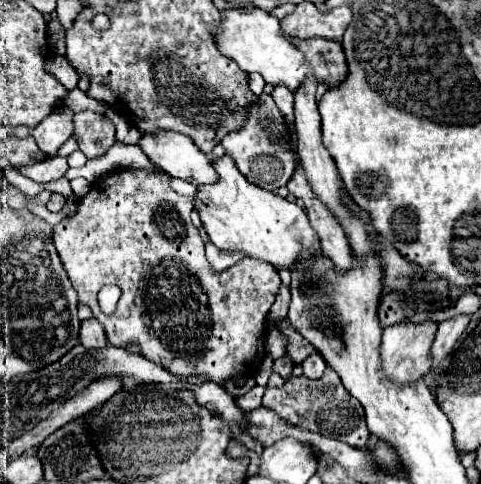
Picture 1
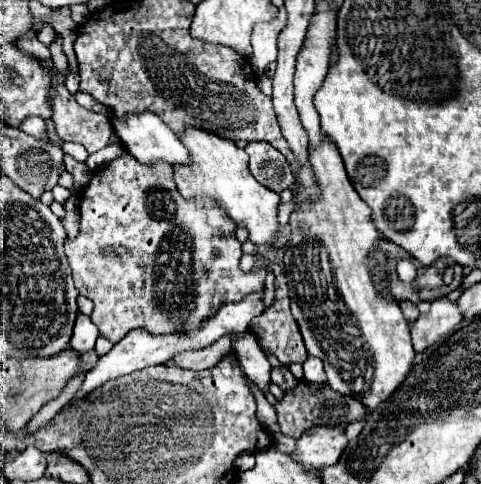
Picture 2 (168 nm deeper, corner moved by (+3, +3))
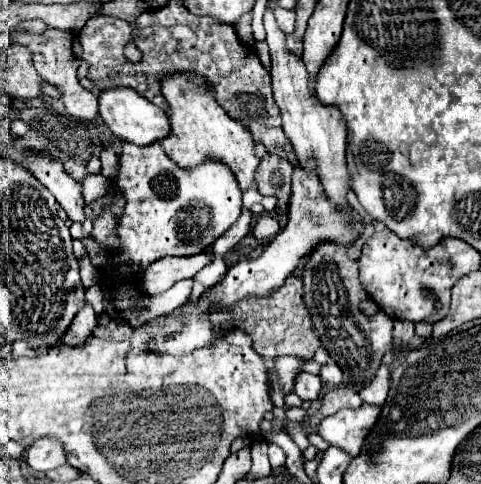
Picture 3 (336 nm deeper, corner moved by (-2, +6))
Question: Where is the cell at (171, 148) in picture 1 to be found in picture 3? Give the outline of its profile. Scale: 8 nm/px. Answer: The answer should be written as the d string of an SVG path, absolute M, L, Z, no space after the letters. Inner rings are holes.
M111 88L99 94L99 116L111 128L115 136L125 142L133 142L137 146L147 146L159 142L169 132L169 116L159 106L145 100L139 92L131 88Z

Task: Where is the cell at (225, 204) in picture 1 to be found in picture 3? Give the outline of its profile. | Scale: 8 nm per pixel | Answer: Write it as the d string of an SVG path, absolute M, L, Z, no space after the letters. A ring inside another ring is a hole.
M193 72L165 76L161 82L161 94L167 100L171 122L171 132L161 140L161 146L171 160L175 160L183 168L193 168L195 164L201 164L207 156L211 156L223 160L223 164L227 164L235 172L241 190L255 186L255 170L259 166L259 158L253 150L255 140L251 132L243 128L243 124L237 124L215 102L215 94L211 92L211 86L203 76L195 76Z

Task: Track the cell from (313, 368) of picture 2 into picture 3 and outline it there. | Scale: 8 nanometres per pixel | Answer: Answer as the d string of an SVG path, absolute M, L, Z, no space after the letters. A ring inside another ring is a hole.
M335 360L327 362L323 368L321 368L321 380L329 382L333 388L341 386L343 384L343 370L339 368L339 364Z

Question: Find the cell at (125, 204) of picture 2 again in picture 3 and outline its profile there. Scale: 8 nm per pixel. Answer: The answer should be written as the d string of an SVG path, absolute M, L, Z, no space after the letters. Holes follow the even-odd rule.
M159 142L149 146L123 144L113 190L105 196L107 206L103 214L93 222L93 236L107 250L107 266L101 272L115 274L111 276L115 292L137 288L137 278L163 256L193 256L203 252L241 214L241 188L227 164L207 158L199 166L185 170L167 158ZM113 190L119 190L127 200L121 216L111 214ZM125 258L131 260L129 272L127 276L119 276L117 262Z

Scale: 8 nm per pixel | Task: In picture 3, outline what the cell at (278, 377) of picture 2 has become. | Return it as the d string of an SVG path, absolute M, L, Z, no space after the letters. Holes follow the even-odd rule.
M301 372L295 382L295 394L301 400L317 400L321 396L321 380L309 372Z

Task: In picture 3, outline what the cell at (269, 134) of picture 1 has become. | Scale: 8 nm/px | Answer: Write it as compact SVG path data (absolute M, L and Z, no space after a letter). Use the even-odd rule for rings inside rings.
M269 154L261 160L257 174L255 174L257 192L261 196L275 196L277 198L275 212L281 216L285 216L287 208L289 208L291 172L293 172L293 166L289 160Z

